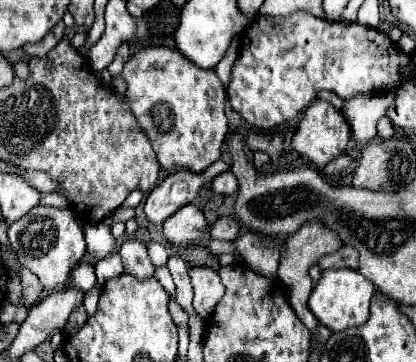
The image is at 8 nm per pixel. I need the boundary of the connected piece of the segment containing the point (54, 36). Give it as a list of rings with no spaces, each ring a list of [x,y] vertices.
[[[57,22],[49,32],[47,32],[47,36],[43,38],[43,40],[39,40],[39,42],[35,42],[35,44],[25,44],[23,46],[23,52],[27,54],[27,56],[47,56],[57,44],[59,44],[59,40],[63,38],[63,32],[65,32],[65,24],[63,22]]]

